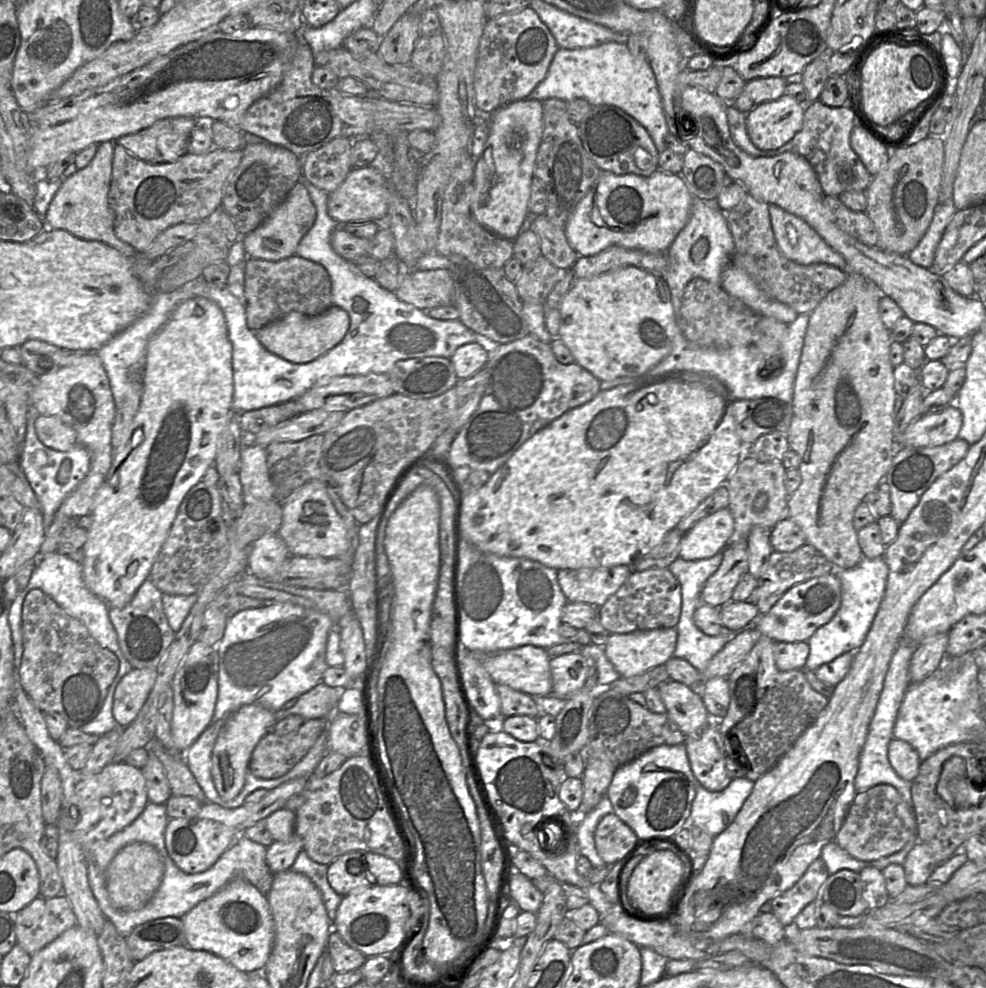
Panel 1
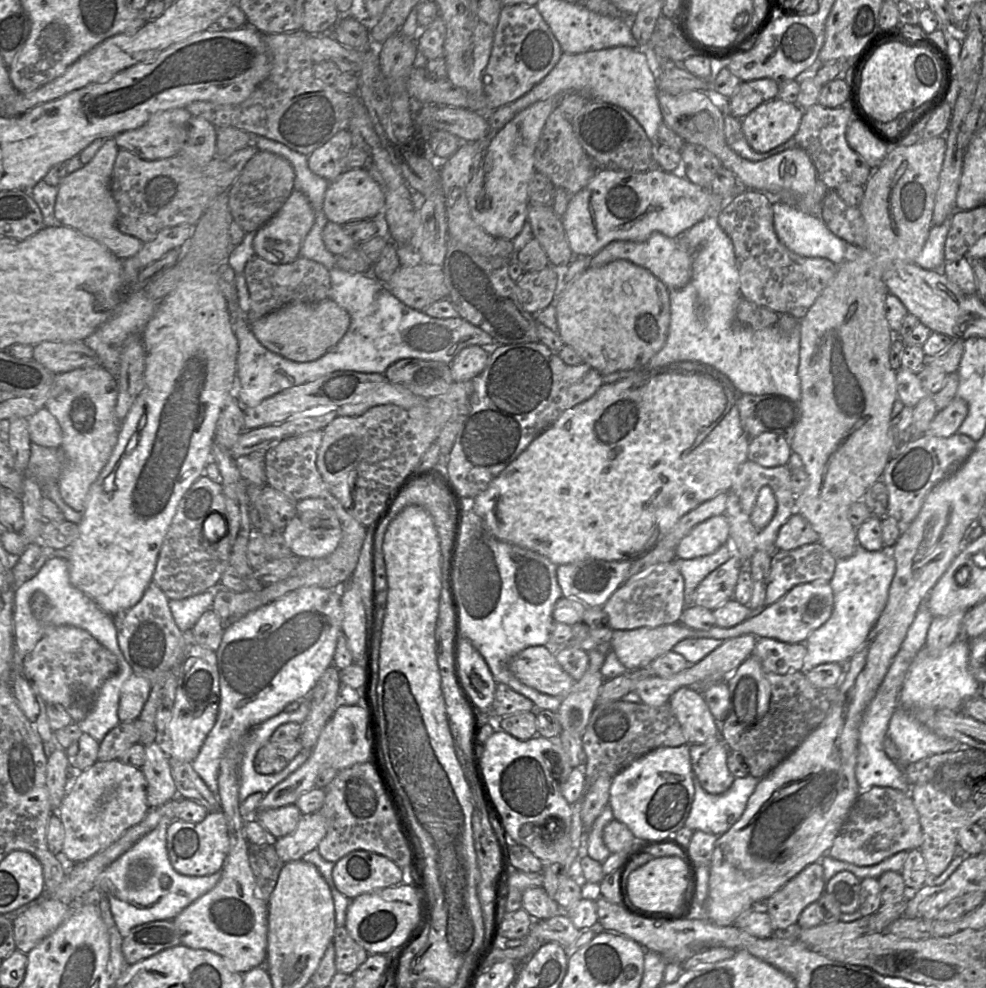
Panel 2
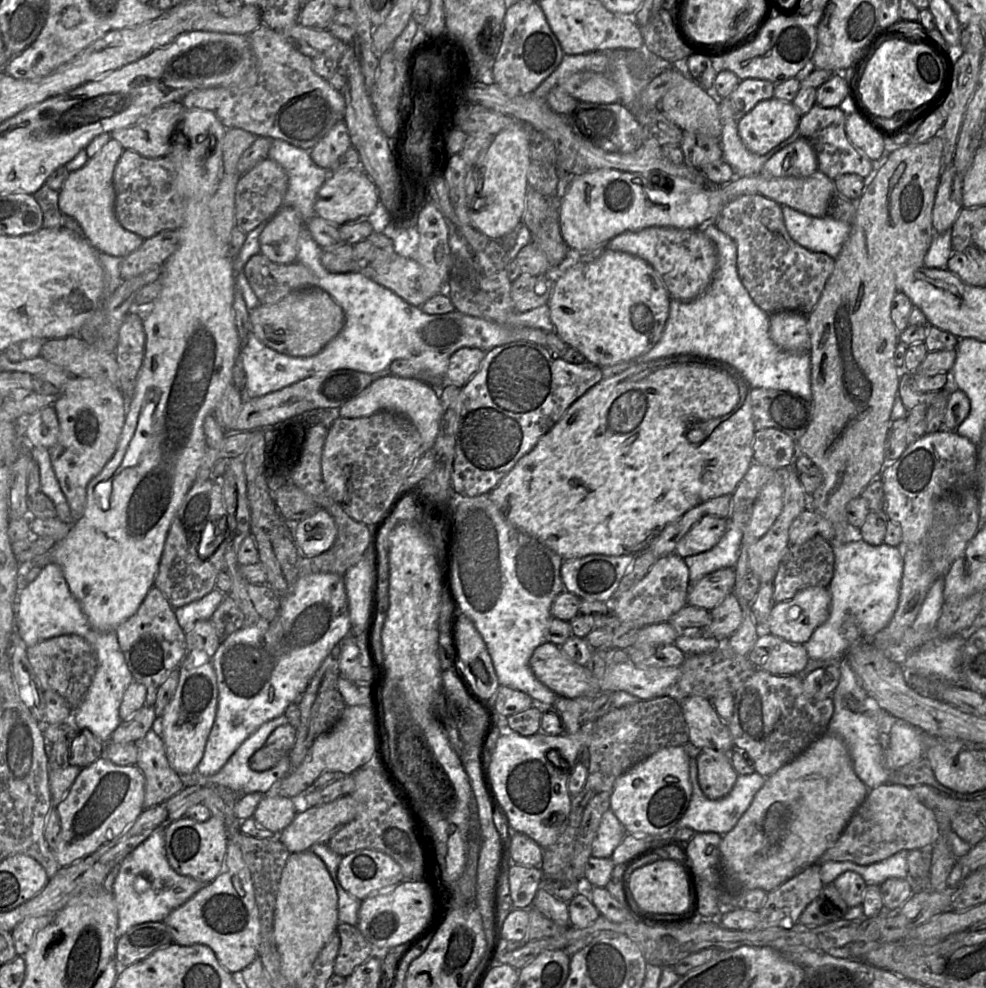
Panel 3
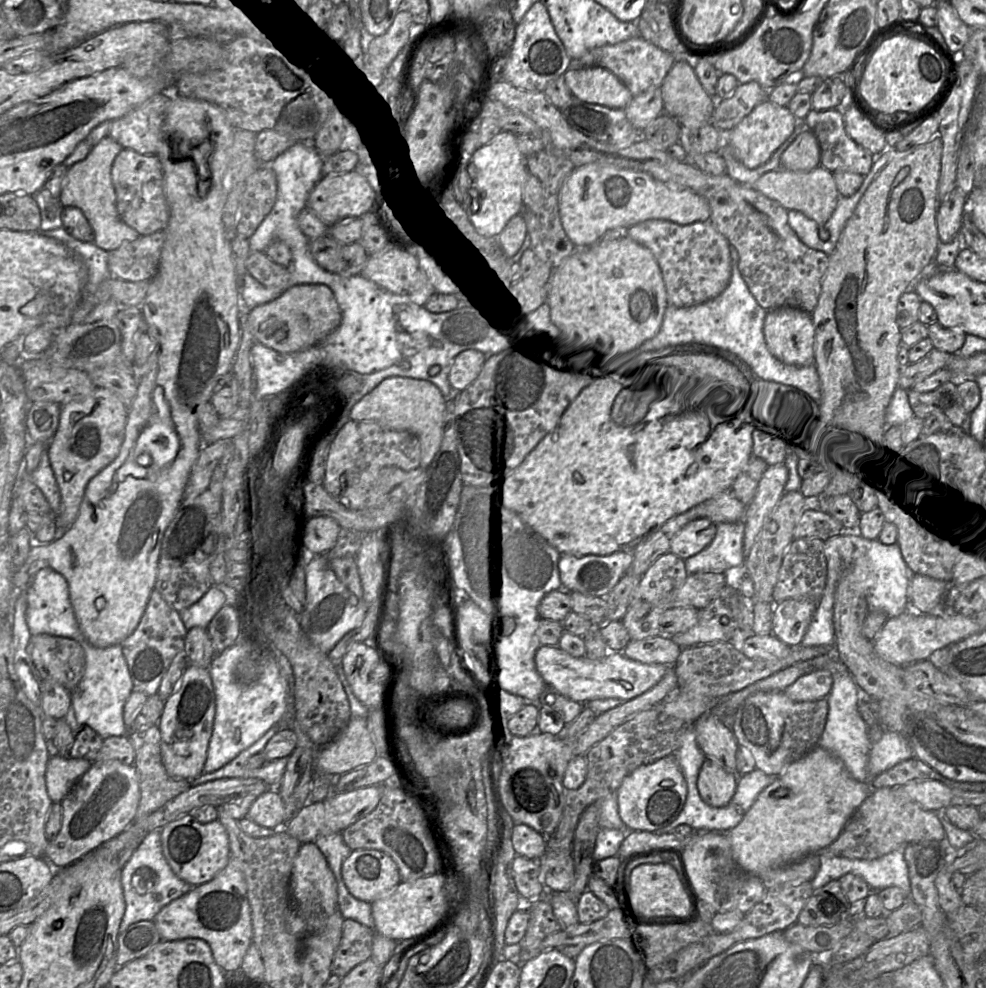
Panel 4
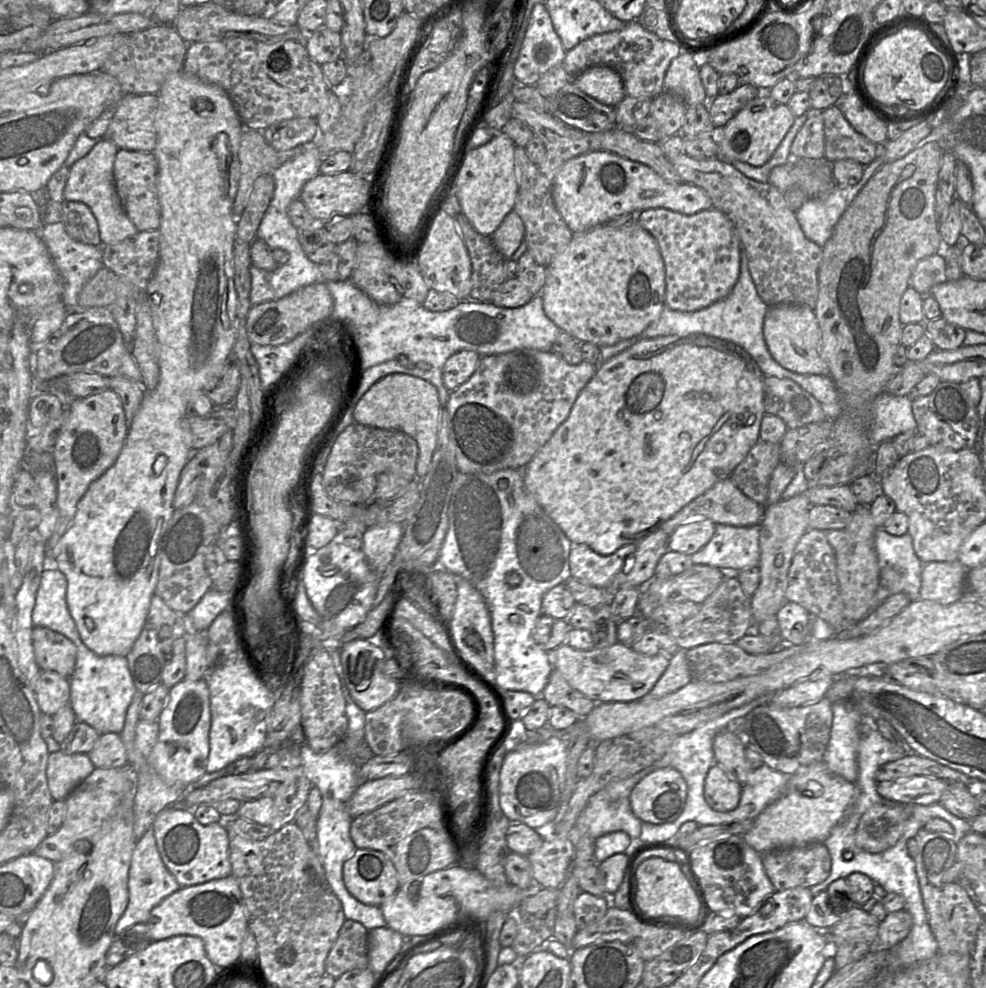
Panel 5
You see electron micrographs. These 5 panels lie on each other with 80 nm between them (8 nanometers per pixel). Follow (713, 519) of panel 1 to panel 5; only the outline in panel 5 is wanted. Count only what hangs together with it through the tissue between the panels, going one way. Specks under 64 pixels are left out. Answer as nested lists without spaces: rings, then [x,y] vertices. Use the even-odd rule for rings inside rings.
[[[696,518],[688,523],[679,525],[670,534],[668,550],[692,555],[712,538],[715,523],[707,518]]]

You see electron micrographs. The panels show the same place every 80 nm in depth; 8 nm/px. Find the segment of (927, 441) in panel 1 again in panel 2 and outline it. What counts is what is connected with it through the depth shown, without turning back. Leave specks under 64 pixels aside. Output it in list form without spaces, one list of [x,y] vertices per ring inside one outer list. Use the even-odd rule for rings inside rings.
[[[955,397],[948,406],[935,415],[925,434],[942,438],[950,437],[957,433],[967,414],[967,403]]]

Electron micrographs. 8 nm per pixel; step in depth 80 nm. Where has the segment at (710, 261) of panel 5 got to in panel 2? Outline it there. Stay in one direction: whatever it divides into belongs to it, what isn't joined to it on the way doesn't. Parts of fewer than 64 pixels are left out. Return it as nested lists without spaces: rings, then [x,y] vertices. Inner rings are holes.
[[[654,232],[642,242],[612,241],[590,258],[589,267],[596,268],[604,266],[615,260],[628,260],[638,266],[650,271],[669,290],[685,287],[691,279],[692,259],[684,246],[677,238],[669,238],[659,232]]]

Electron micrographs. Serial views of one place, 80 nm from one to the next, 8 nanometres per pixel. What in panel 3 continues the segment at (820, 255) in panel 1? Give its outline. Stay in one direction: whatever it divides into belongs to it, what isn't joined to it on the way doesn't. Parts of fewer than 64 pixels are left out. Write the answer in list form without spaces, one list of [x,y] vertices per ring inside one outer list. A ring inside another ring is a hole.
[[[782,205],[783,220],[789,236],[800,246],[811,252],[821,252],[835,259],[847,240],[851,225],[835,220],[831,216],[813,217]]]

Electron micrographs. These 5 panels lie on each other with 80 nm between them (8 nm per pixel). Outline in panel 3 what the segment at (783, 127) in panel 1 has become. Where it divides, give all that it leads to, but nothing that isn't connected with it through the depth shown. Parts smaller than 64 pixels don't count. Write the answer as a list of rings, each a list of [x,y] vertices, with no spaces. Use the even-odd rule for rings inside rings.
[[[770,98],[757,103],[737,122],[745,147],[764,155],[788,139],[798,128],[801,114],[791,103]]]

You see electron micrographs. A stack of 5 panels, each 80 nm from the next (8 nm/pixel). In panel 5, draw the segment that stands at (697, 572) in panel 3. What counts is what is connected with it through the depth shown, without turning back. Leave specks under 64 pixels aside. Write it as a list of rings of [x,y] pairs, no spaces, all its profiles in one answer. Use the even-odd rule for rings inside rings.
[[[715,524],[710,541],[691,555],[693,564],[713,566],[726,573],[738,573],[759,564],[760,525]]]

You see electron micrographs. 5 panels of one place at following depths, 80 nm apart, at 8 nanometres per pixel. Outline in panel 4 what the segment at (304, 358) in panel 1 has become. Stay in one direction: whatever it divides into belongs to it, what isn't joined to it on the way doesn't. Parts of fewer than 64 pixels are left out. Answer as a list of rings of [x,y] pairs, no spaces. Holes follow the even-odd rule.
[[[299,284],[278,298],[256,306],[248,314],[254,340],[283,353],[310,347],[339,327],[342,312],[332,290],[324,284]]]

